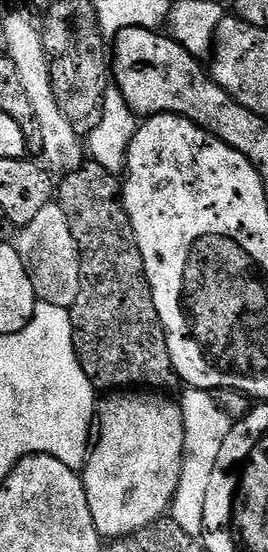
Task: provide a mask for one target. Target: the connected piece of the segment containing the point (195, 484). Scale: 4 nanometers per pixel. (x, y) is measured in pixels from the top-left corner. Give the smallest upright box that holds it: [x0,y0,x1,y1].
[176,387,234,502]

